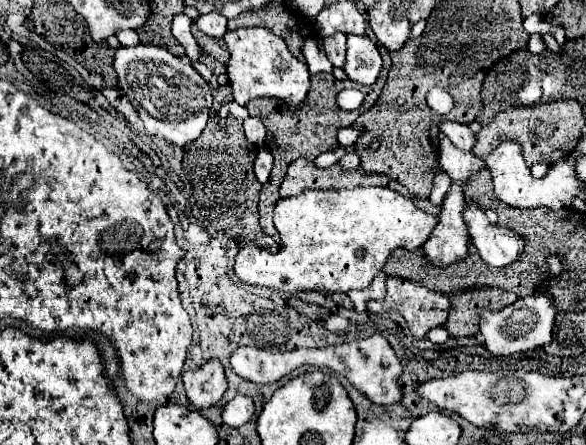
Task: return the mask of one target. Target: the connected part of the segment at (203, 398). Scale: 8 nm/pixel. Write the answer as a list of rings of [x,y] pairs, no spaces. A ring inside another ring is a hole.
[[[208,359],[202,367],[184,373],[186,395],[196,409],[206,409],[216,405],[224,391],[228,389],[228,381],[224,375],[224,367],[218,359]]]

